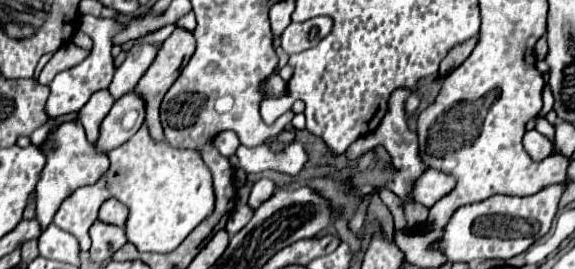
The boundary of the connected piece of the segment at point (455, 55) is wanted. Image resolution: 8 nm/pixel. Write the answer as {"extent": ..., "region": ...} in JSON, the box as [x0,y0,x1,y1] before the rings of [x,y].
{"extent":[439,37,477,75],"region":[[[471,37],[471,39],[467,39],[465,43],[459,43],[457,47],[453,47],[453,49],[449,51],[449,55],[441,61],[439,75],[447,75],[447,73],[449,73],[449,71],[453,71],[455,67],[459,67],[459,65],[465,61],[465,57],[473,51],[475,43],[477,43],[477,39],[475,39],[475,37]]]}

